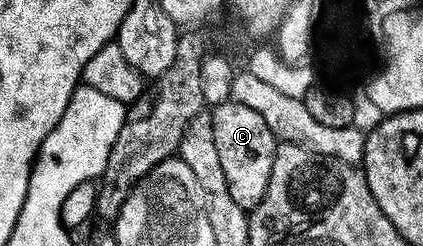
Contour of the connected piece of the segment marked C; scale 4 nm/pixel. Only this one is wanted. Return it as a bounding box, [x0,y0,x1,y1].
[211,98,279,210]

